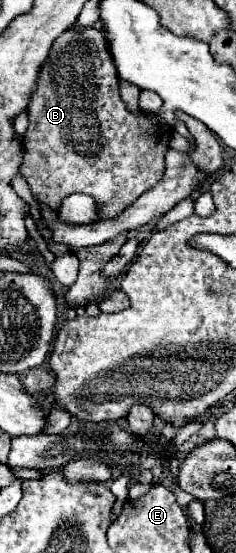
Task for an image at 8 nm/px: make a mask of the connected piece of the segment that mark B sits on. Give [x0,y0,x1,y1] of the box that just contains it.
[20,28,172,222]

